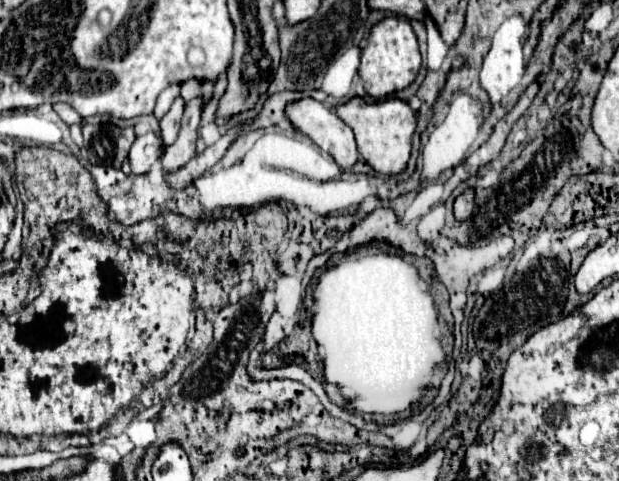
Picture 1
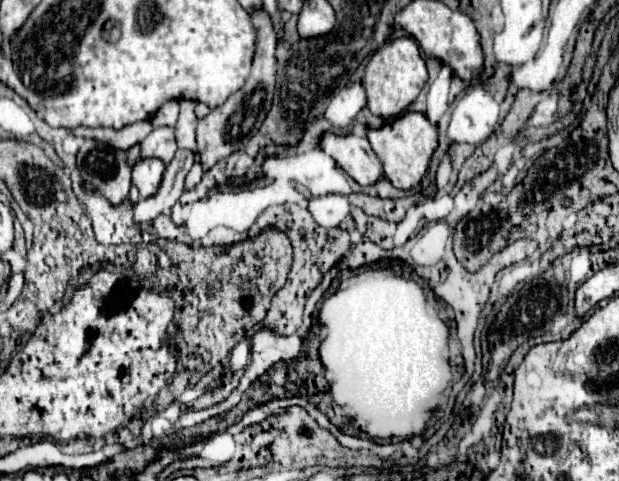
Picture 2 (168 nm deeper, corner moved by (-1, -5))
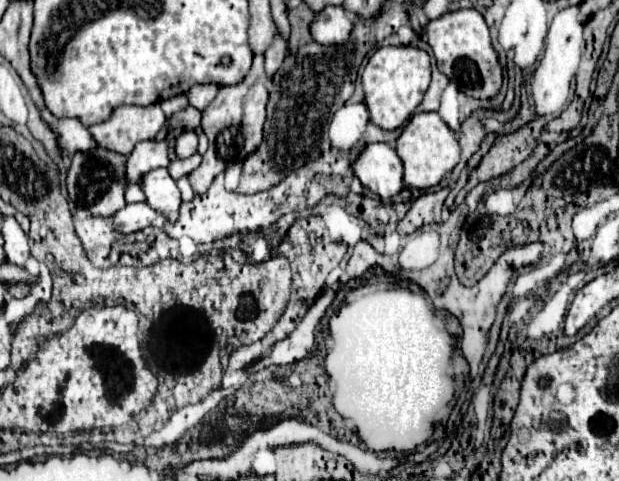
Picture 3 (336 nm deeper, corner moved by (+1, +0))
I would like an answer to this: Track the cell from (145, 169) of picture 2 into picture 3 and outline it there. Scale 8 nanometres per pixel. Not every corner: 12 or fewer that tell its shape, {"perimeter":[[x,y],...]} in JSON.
{"perimeter":[[168,169],[148,171],[140,185],[152,209],[176,221],[180,191]]}

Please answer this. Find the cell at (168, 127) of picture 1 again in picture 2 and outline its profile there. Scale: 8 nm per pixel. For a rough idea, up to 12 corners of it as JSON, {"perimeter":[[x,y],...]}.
{"perimeter":[[154,128],[140,158],[170,164],[178,146],[174,128]]}

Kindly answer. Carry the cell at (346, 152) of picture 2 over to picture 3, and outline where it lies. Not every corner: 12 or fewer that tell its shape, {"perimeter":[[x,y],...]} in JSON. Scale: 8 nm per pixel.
{"perimeter":[[368,143],[354,175],[382,199],[396,195],[402,161],[386,143]]}

